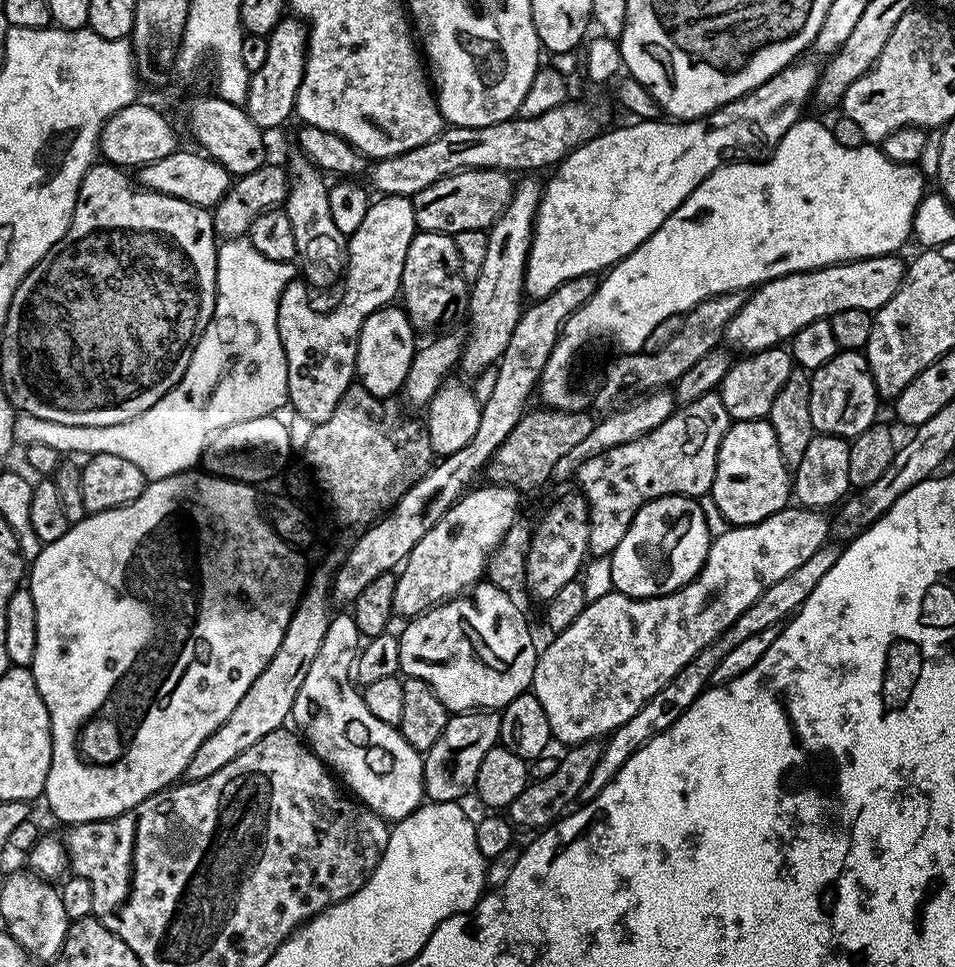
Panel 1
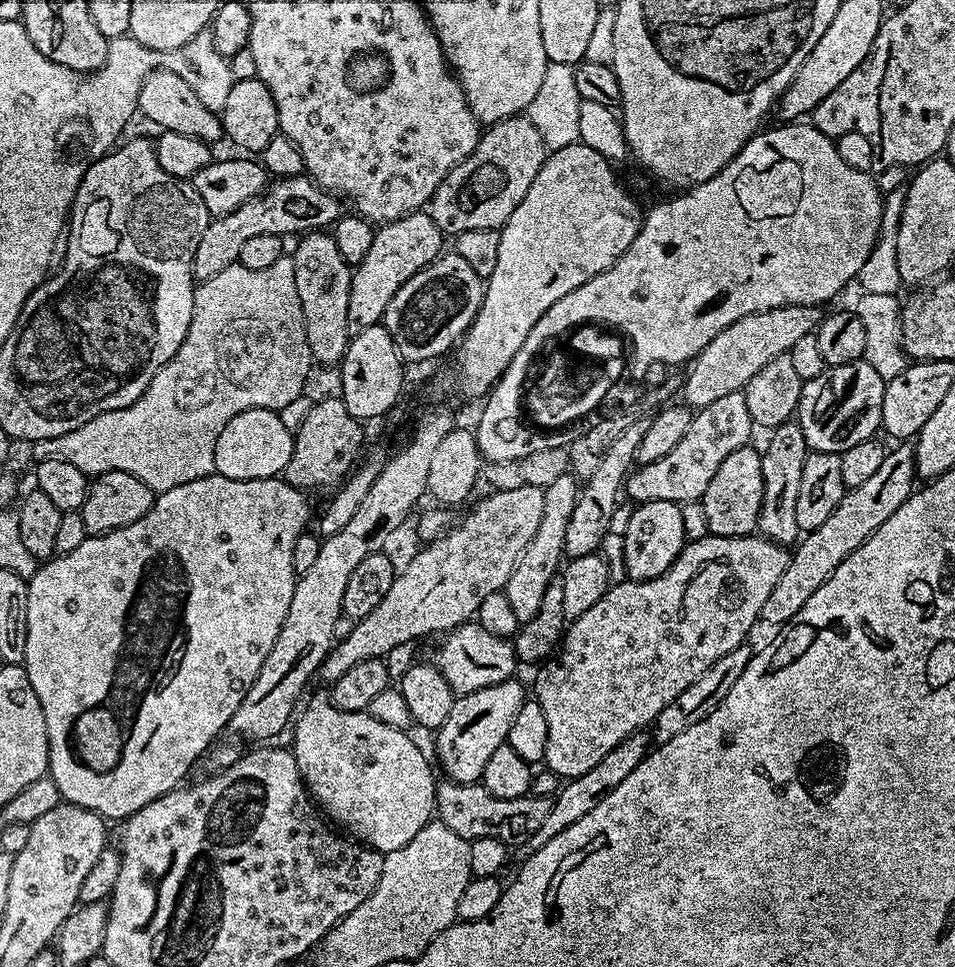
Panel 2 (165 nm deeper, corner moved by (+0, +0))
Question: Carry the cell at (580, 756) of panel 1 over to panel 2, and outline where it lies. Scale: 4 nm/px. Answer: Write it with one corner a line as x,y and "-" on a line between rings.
444,778
436,785
435,815
439,823
450,826
454,834
469,842
477,836
498,838
503,844
519,846
525,844
542,826
546,814
550,814
552,800
549,797
529,794
522,798
494,798
484,788
483,783
453,784

